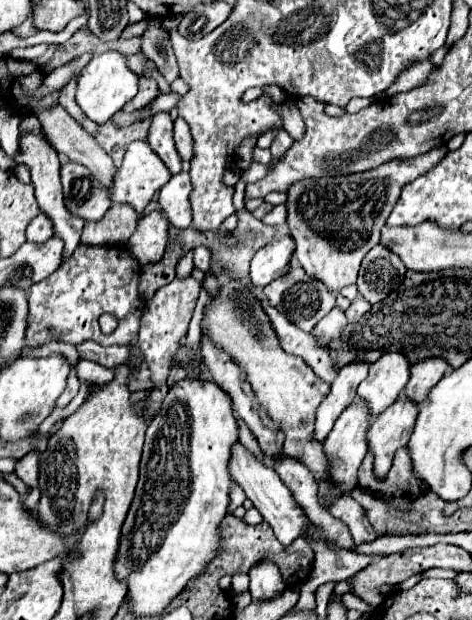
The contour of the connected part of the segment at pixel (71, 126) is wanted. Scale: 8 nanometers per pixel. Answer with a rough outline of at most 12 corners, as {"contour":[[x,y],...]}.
{"contour":[[61,105],[37,119],[57,153],[113,185],[113,161]]}

